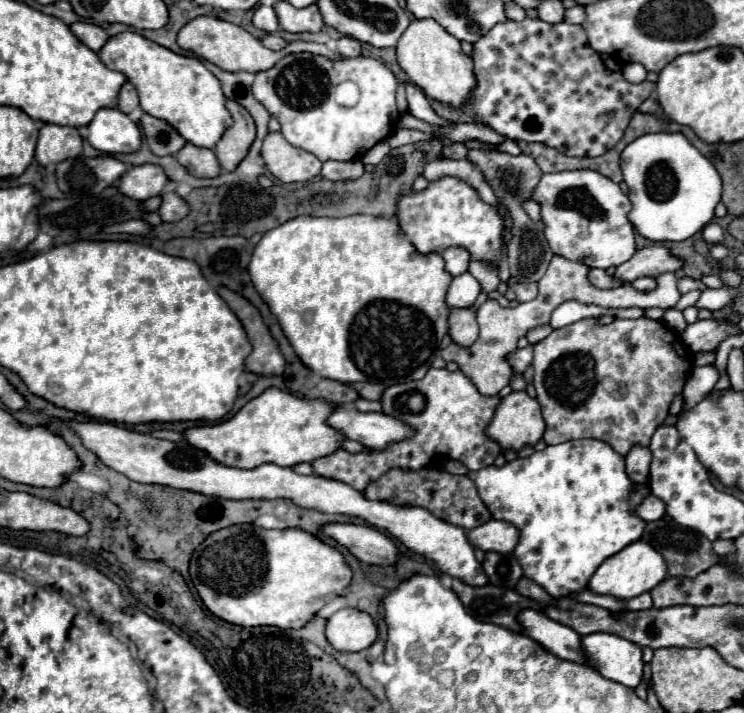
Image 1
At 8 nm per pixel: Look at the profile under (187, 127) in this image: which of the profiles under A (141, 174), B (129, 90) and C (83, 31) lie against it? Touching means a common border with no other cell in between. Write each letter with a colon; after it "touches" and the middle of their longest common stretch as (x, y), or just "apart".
A: apart
B: touches (136, 90)
C: touches (104, 44)

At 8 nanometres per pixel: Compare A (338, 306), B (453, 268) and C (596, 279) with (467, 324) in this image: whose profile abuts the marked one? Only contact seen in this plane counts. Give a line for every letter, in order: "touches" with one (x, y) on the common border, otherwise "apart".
A: touches (447, 323)
B: apart
C: apart

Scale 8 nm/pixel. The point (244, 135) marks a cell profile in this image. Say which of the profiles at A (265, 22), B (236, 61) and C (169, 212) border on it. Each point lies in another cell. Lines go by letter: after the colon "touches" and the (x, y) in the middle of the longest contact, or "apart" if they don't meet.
A: apart
B: apart
C: apart

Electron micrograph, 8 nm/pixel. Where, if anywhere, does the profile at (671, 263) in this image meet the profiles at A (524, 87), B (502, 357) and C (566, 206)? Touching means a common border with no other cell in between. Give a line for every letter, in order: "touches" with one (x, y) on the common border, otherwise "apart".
A: apart
B: touches (664, 271)
C: touches (627, 259)

